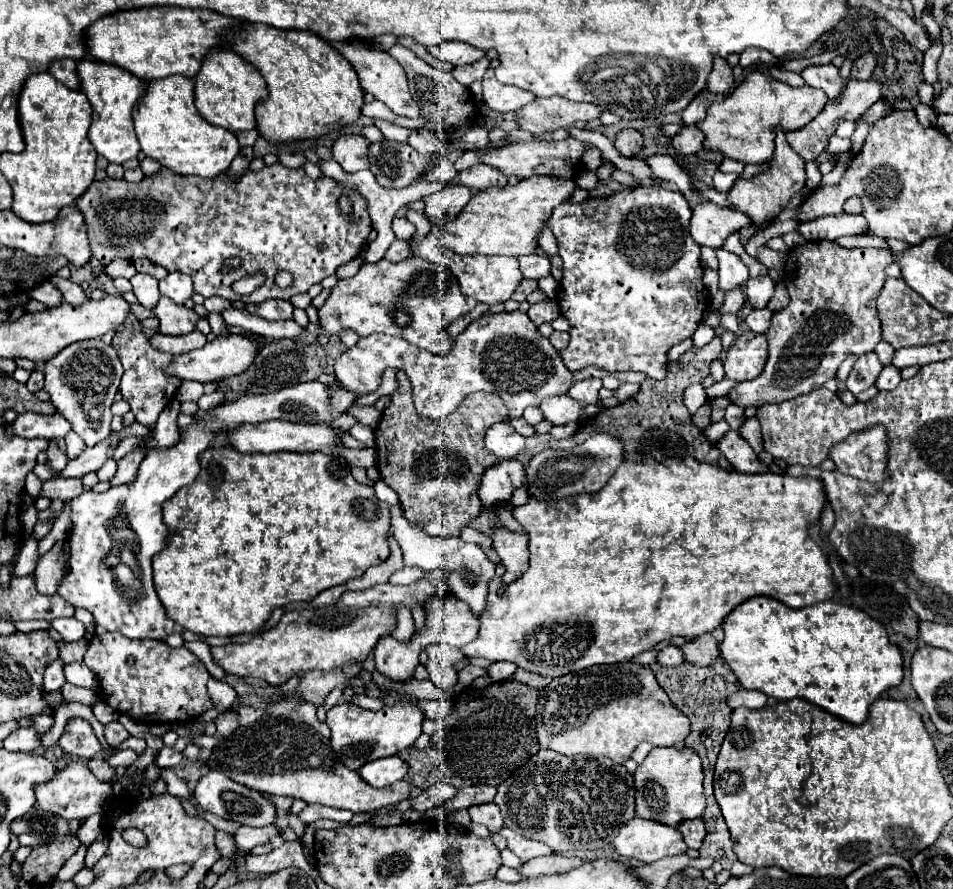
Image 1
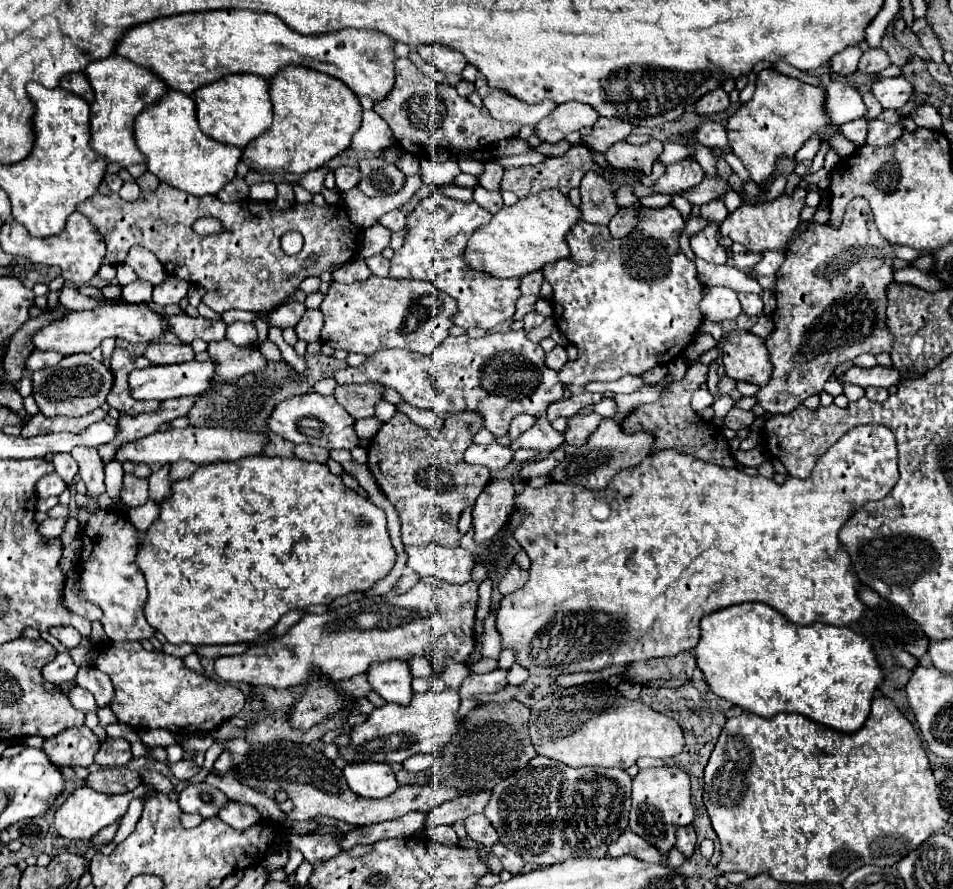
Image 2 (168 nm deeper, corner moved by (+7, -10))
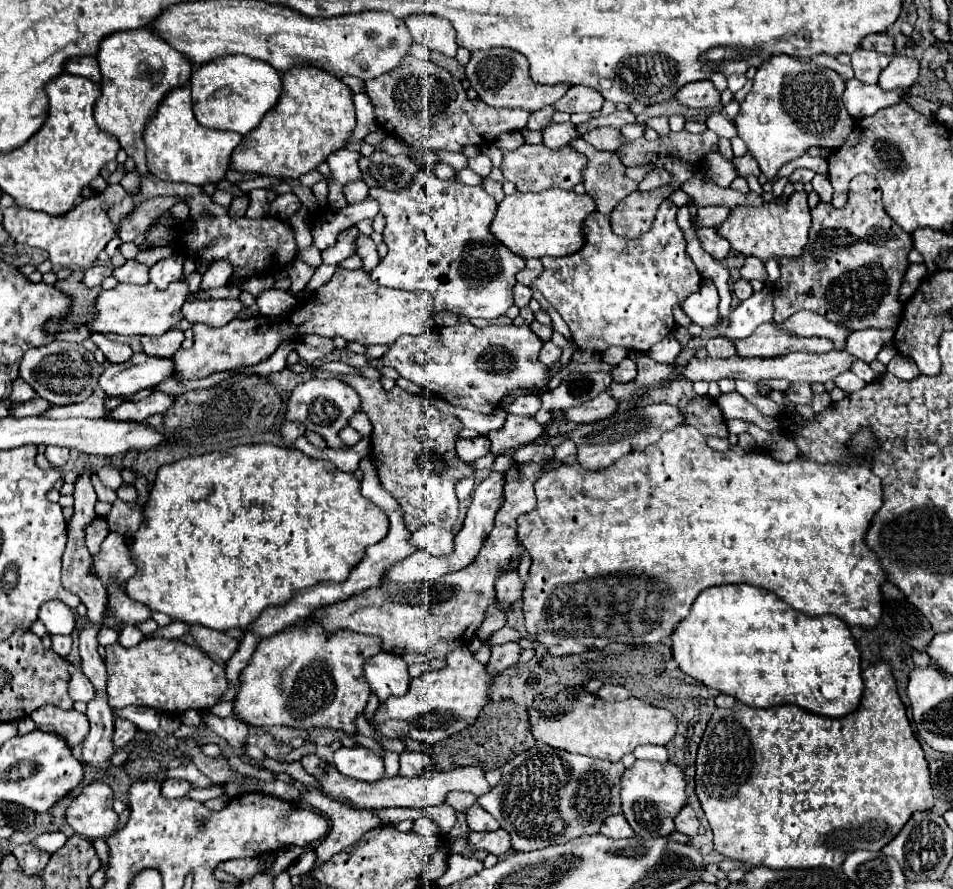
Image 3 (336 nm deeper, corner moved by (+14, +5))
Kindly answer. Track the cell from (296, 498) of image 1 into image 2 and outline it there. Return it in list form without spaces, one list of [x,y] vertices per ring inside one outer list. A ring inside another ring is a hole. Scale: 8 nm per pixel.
[[[255,456],[237,462],[217,462],[209,466],[199,466],[193,476],[185,480],[177,480],[173,484],[173,496],[161,504],[159,518],[149,526],[149,530],[141,538],[137,566],[145,574],[149,598],[145,604],[147,622],[161,632],[171,644],[237,644],[237,642],[253,642],[265,630],[273,628],[279,618],[295,608],[307,608],[313,604],[331,604],[335,598],[363,592],[371,588],[377,580],[389,574],[395,564],[395,550],[391,546],[391,538],[387,532],[385,512],[371,504],[369,498],[359,496],[349,490],[343,480],[329,472],[327,464],[305,462],[299,458],[279,458],[279,456]]]

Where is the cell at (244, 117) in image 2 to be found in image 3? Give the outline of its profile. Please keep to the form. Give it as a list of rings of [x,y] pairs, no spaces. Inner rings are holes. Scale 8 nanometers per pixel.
[[[222,57],[194,69],[190,79],[194,115],[208,129],[236,131],[240,135],[258,127],[282,93],[282,73],[252,57]]]

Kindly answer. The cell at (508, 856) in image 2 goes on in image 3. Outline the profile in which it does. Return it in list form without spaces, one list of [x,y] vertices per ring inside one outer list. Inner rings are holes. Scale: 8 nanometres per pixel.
[[[504,829],[492,831],[492,833],[470,833],[468,835],[468,849],[470,851],[488,851],[496,857],[510,851],[510,835]]]

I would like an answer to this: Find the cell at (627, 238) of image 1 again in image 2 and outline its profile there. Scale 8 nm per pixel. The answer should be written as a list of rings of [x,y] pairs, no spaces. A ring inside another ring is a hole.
[[[641,206],[639,218],[639,228],[625,238],[613,238],[607,226],[579,220],[567,234],[569,260],[561,258],[543,266],[543,274],[553,286],[553,320],[567,340],[579,350],[577,360],[567,362],[559,370],[559,380],[565,386],[611,382],[627,374],[641,376],[657,364],[669,364],[691,344],[703,322],[699,310],[703,286],[697,280],[695,264],[687,260],[679,248],[679,236],[685,230],[683,216],[673,206]]]

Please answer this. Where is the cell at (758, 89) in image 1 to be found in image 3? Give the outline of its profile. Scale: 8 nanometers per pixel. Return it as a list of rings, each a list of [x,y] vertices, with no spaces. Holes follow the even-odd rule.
[[[774,55],[756,71],[752,91],[740,105],[734,123],[738,137],[746,141],[768,179],[774,179],[782,165],[808,153],[810,147],[842,147],[846,143],[848,127],[852,131],[854,121],[842,103],[844,89],[846,83],[836,71],[800,63],[788,55]]]

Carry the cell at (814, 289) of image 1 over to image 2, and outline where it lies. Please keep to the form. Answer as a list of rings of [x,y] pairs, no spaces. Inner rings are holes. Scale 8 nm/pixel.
[[[853,198],[847,208],[845,208],[845,216],[843,222],[837,230],[821,224],[821,226],[813,226],[813,222],[809,224],[809,228],[793,242],[789,244],[787,252],[785,252],[785,262],[781,264],[781,268],[777,270],[777,284],[775,284],[775,298],[777,298],[777,308],[773,312],[773,332],[765,338],[765,346],[769,352],[769,360],[773,364],[773,374],[771,380],[755,394],[757,404],[767,412],[767,414],[783,414],[783,412],[791,412],[793,408],[797,408],[807,396],[811,394],[821,394],[823,392],[823,384],[831,378],[833,370],[837,368],[839,362],[851,362],[855,356],[859,354],[879,354],[879,352],[889,352],[891,348],[891,340],[889,340],[889,332],[885,332],[885,288],[893,282],[893,260],[895,254],[891,252],[891,244],[877,232],[877,228],[873,228],[873,216],[869,216],[869,204],[865,198]]]

